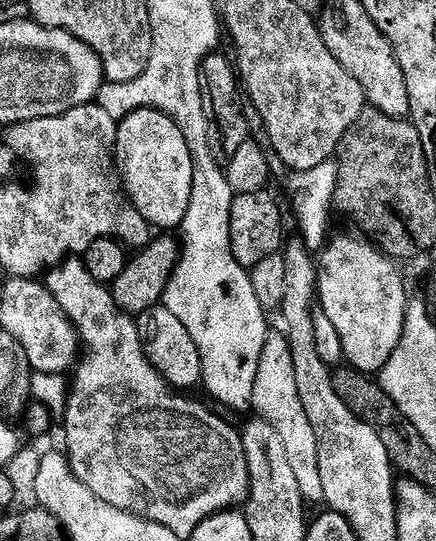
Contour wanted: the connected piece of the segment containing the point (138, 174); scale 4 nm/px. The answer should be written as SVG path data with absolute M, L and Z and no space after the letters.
M140 107L118 122L115 154L125 191L149 226L154 229L180 228L191 205L193 158L177 122L161 111Z

